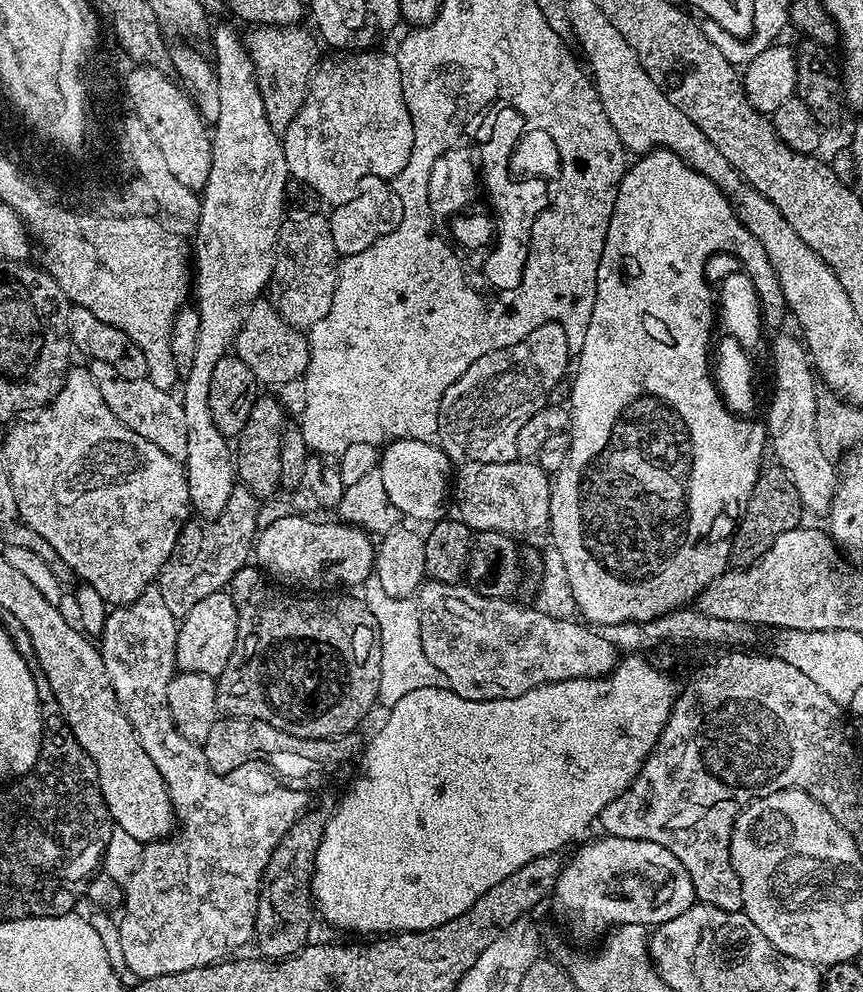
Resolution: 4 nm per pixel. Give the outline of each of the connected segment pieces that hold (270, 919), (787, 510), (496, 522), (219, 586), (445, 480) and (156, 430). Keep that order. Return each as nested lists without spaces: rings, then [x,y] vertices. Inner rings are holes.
[[[324,806],[310,820],[303,820],[300,816],[287,827],[285,834],[272,850],[265,869],[265,881],[261,885],[253,932],[254,944],[257,944],[261,952],[259,955],[265,959],[287,958],[309,943],[312,920],[316,918],[310,891],[313,859],[316,857],[329,815],[327,807]]]
[[[779,466],[765,467],[756,480],[757,489],[749,498],[748,504],[742,510],[736,525],[736,533],[732,535],[732,554],[730,564],[733,569],[749,568],[754,562],[774,546],[781,532],[784,531],[785,522],[796,522],[802,513],[802,505],[798,498],[798,490],[794,490],[794,482]],[[788,520],[788,521],[780,521]]]
[[[517,458],[501,464],[461,464],[454,476],[454,488],[460,491],[457,502],[458,519],[476,532],[506,532],[513,537],[540,536],[550,528],[550,498],[552,480],[539,464]]]
[[[240,486],[233,489],[232,495],[228,499],[228,507],[222,515],[209,523],[212,525],[200,538],[201,542],[206,544],[206,554],[188,554],[185,556],[183,564],[173,563],[160,574],[158,586],[167,597],[168,604],[171,605],[172,616],[183,618],[198,600],[202,600],[209,594],[223,591],[231,583],[234,574],[249,563],[258,532],[259,505],[256,496],[245,487]],[[239,527],[244,528],[245,534],[238,534]],[[200,567],[206,568],[202,576],[197,574]]]
[[[394,440],[383,449],[382,455],[379,457],[378,469],[384,479],[386,494],[389,500],[398,508],[400,513],[405,517],[413,516],[416,520],[428,520],[427,522],[435,522],[445,519],[444,503],[448,500],[448,488],[450,492],[450,481],[454,476],[454,465],[447,458],[439,458],[440,460],[420,460],[420,455],[424,451],[429,450],[430,444],[426,441],[416,440]]]
[[[91,361],[87,365],[87,370],[98,382],[98,390],[102,390],[102,398],[106,398],[106,406],[134,434],[142,434],[146,442],[154,442],[162,454],[170,454],[170,458],[181,462],[187,461],[188,458],[188,431],[186,430],[186,414],[184,405],[179,399],[176,400],[171,391],[158,389],[152,385],[147,378],[142,380],[127,380],[118,374],[114,374],[111,366],[106,366],[106,362]]]

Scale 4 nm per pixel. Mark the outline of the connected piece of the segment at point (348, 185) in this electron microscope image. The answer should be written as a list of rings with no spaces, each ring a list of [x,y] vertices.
[[[348,50],[321,59],[303,106],[282,133],[291,179],[318,190],[321,201],[332,206],[345,204],[362,178],[396,176],[414,145],[398,62],[391,51],[376,51]]]

